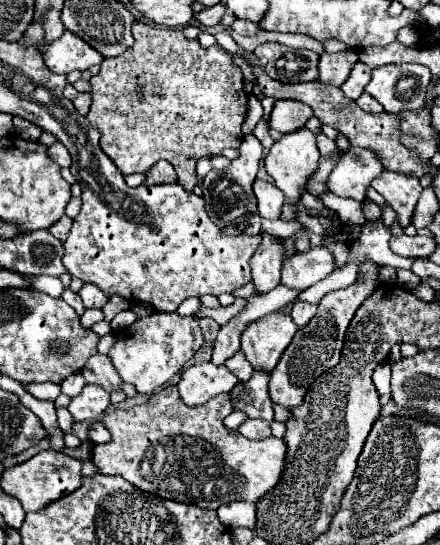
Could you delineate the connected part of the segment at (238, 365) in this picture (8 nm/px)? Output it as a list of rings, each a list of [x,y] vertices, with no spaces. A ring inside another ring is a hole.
[[[239,350],[235,356],[231,356],[231,358],[225,362],[225,366],[227,366],[237,378],[241,378],[241,380],[245,380],[247,376],[251,376],[251,372],[253,372],[253,366],[247,364],[247,358],[243,356],[241,350]]]

